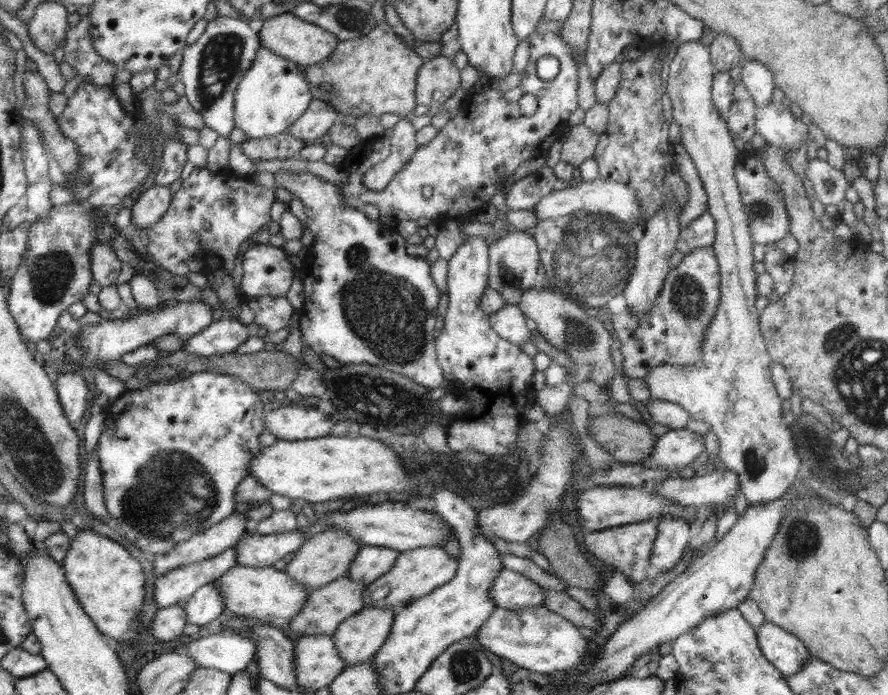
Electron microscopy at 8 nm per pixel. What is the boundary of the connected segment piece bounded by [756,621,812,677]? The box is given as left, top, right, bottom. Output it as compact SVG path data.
M767 621L756 630L764 657L785 677L800 672L808 664L812 654L798 637Z

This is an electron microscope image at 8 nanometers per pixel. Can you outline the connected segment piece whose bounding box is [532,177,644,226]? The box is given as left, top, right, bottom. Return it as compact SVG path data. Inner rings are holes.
M600 177L591 181L580 181L576 187L569 186L567 189L551 192L548 196L540 198L538 204L532 209L536 213L537 221L555 219L576 211L612 215L613 218L628 223L630 226L644 220L644 211L640 207L640 199L632 191L632 188L624 183L602 180Z

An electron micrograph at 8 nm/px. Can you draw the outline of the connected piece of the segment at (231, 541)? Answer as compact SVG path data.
M239 507L231 516L205 532L192 536L190 540L184 540L170 553L156 555L153 561L156 576L182 568L186 564L207 560L210 556L221 554L226 548L234 547L247 534L248 521L244 510Z

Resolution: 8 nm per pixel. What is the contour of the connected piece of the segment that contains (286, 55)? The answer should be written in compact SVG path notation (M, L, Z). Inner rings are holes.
M292 13L267 19L258 34L262 48L268 48L277 56L282 56L285 60L293 61L299 65L325 62L336 51L340 42L334 35L324 31L324 28L303 22L293 16Z

